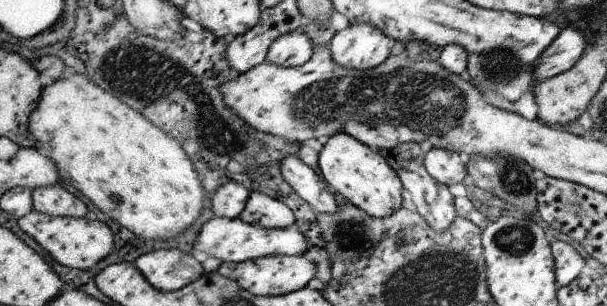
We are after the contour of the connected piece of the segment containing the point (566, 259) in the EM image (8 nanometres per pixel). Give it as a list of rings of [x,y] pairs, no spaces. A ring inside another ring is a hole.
[[[554,240],[552,252],[556,261],[556,284],[562,288],[580,275],[584,267],[584,259],[570,243],[564,241]]]

